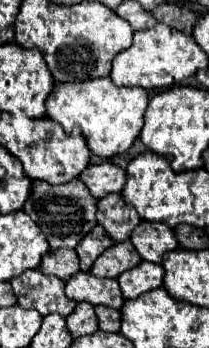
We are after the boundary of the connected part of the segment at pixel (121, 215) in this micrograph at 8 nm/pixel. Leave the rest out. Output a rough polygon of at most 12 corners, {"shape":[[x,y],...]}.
{"shape":[[120,193],[100,199],[96,217],[116,243],[142,221]]}

